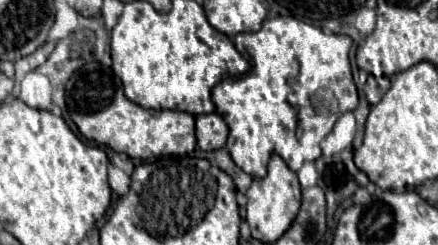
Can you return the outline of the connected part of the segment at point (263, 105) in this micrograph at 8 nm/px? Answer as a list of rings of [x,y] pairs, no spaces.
[[[278,16],[266,18],[258,32],[238,34],[238,40],[234,36],[234,46],[236,42],[238,52],[250,60],[248,72],[240,78],[222,80],[212,88],[216,112],[230,128],[226,150],[230,152],[234,164],[252,178],[266,176],[266,164],[274,154],[278,154],[290,170],[298,172],[304,162],[314,162],[322,156],[320,142],[330,134],[342,114],[352,112],[358,106],[358,92],[352,80],[348,58],[352,38],[344,34],[324,34],[320,28],[314,28],[292,16]]]

